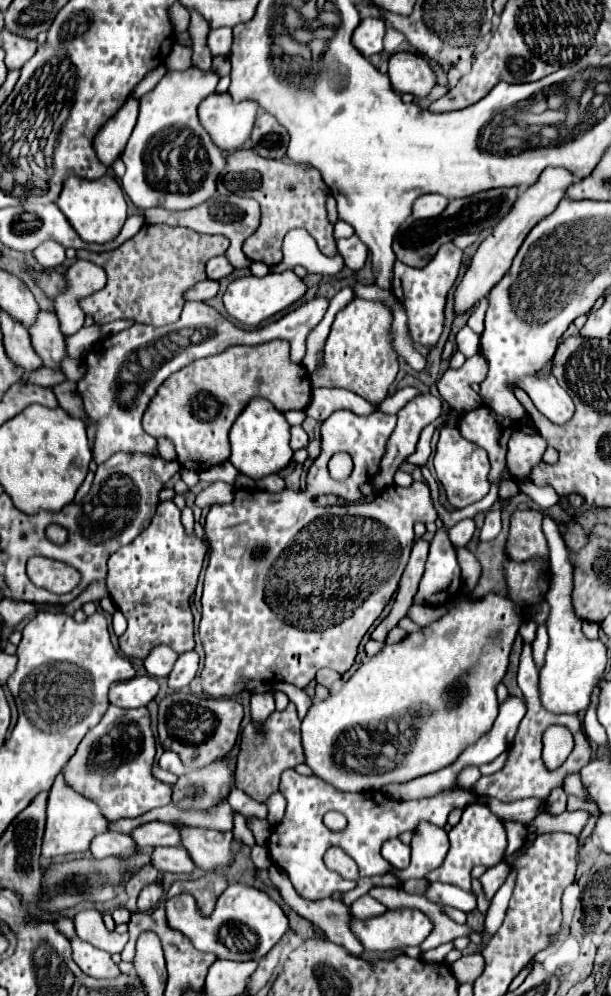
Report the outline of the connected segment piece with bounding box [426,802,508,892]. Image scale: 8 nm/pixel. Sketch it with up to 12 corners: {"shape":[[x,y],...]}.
{"shape":[[486,804],[464,808],[428,882],[470,888],[474,866],[506,852],[502,820]]}

